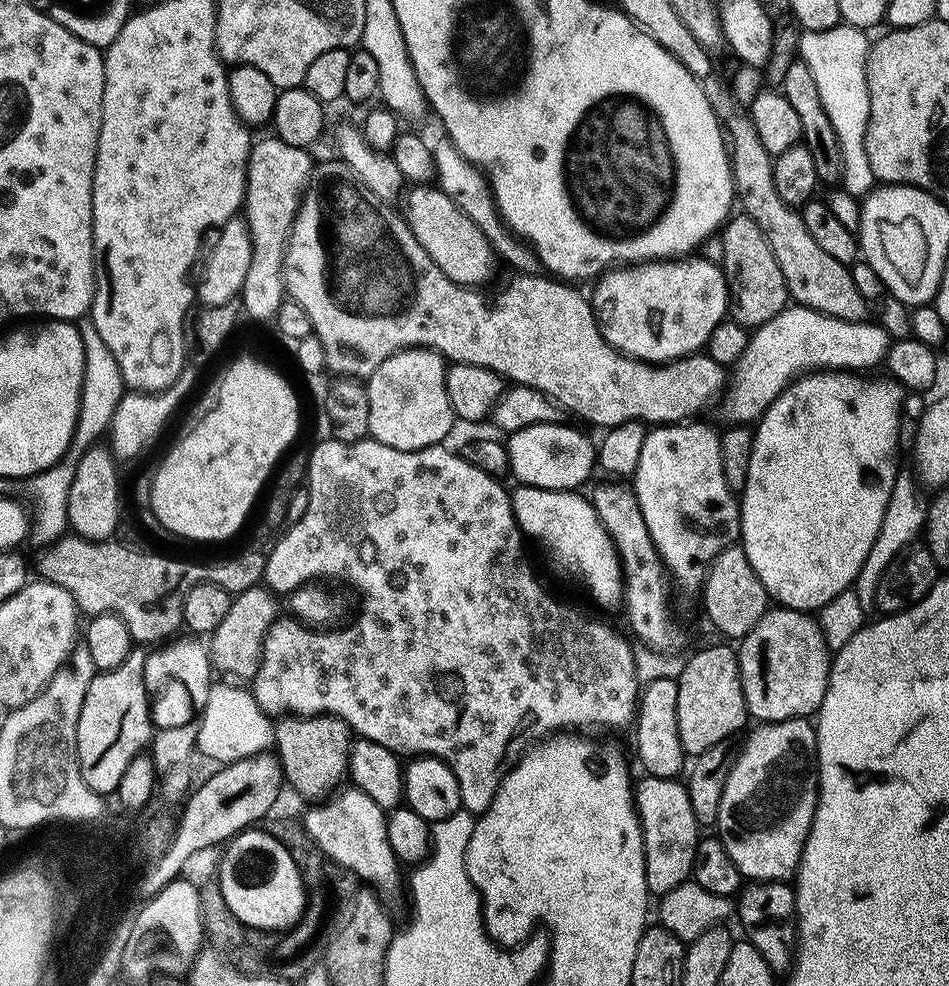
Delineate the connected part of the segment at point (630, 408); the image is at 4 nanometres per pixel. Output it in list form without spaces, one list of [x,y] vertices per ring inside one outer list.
[[[339,158],[328,160],[325,164],[317,163],[312,170],[312,179],[308,181],[307,188],[304,189],[304,199],[300,201],[300,209],[292,223],[292,232],[288,235],[288,249],[284,251],[284,290],[294,302],[306,310],[306,314],[312,323],[312,330],[322,342],[326,350],[327,371],[340,378],[367,378],[372,372],[378,370],[391,355],[408,348],[430,348],[440,353],[448,362],[458,364],[473,364],[482,366],[486,370],[494,370],[498,375],[504,377],[505,381],[513,385],[521,384],[530,386],[542,394],[546,394],[550,399],[556,401],[557,405],[565,413],[573,412],[576,416],[581,416],[584,420],[589,420],[592,424],[597,424],[600,430],[607,430],[618,426],[622,422],[639,420],[648,426],[663,426],[666,424],[679,424],[691,421],[708,403],[719,401],[728,383],[729,373],[725,365],[714,362],[707,354],[697,354],[695,356],[683,356],[681,360],[673,360],[667,364],[645,364],[643,360],[636,360],[633,356],[623,356],[621,352],[610,347],[606,338],[602,338],[600,328],[596,324],[596,315],[592,312],[592,301],[587,295],[579,292],[579,287],[565,282],[559,278],[549,278],[544,274],[516,274],[513,280],[505,288],[500,288],[492,297],[487,300],[483,296],[483,291],[477,290],[472,286],[461,286],[455,284],[422,250],[418,238],[408,228],[408,222],[399,211],[392,209],[393,205],[387,200],[378,198],[374,190],[370,190],[361,182],[356,175],[346,166],[344,161]]]

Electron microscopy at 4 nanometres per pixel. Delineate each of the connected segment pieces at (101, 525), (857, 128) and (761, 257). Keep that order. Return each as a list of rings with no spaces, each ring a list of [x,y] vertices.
[[[97,446],[86,450],[76,467],[74,486],[70,486],[68,522],[78,536],[97,542],[107,541],[115,534],[115,526],[122,519],[120,513],[120,476],[116,473],[118,461],[111,447]]]
[[[839,23],[830,30],[817,32],[801,31],[799,44],[799,59],[810,66],[810,74],[814,74],[814,82],[818,85],[818,95],[822,97],[822,106],[826,106],[826,114],[830,118],[830,126],[834,126],[834,134],[838,134],[838,146],[842,150],[843,191],[851,196],[863,198],[872,191],[877,183],[870,170],[870,162],[866,159],[866,126],[870,118],[870,94],[866,86],[866,62],[870,47],[869,33],[862,28],[855,28],[846,23]]]
[[[743,214],[736,215],[733,215],[722,228],[722,237],[724,236],[722,267],[728,280],[730,316],[742,327],[755,330],[758,326],[770,322],[770,318],[778,315],[783,308],[789,307],[790,297],[786,278],[782,278],[778,258],[774,258],[774,250],[770,250],[766,234],[762,234],[754,218]]]

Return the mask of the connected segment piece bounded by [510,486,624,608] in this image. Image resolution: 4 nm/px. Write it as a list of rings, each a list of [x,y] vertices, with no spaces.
[[[516,486],[511,489],[512,509],[516,515],[516,522],[520,526],[521,533],[529,541],[537,540],[548,551],[548,556],[568,576],[577,576],[584,580],[588,592],[604,608],[612,608],[621,603],[624,598],[624,571],[620,568],[620,559],[616,553],[614,542],[602,526],[598,514],[594,510],[591,499],[580,497],[579,491],[570,492],[546,492],[542,488],[530,488]]]

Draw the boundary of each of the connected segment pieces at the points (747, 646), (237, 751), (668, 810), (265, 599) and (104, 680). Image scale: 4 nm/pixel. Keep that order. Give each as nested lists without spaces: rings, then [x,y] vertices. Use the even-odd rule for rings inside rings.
[[[783,606],[769,607],[764,617],[739,641],[740,677],[742,694],[746,698],[749,717],[756,722],[775,722],[777,720],[798,720],[817,715],[828,689],[828,675],[832,669],[833,653],[824,640],[819,619],[797,608]]]
[[[213,683],[208,702],[198,720],[195,747],[204,756],[217,760],[223,766],[240,759],[250,759],[260,753],[267,753],[276,743],[276,729],[273,717],[258,706],[247,687],[238,688],[230,684]]]
[[[647,774],[641,777],[641,780],[639,777],[635,781],[634,795],[644,843],[646,886],[653,897],[659,898],[690,879],[694,850],[696,843],[702,839],[702,828],[694,818],[694,806],[690,806],[688,789],[679,779]]]
[[[257,586],[233,595],[230,614],[210,633],[211,662],[217,669],[241,676],[241,681],[251,681],[258,674],[260,654],[264,651],[264,639],[270,626],[278,618],[277,597],[267,587]],[[212,640],[212,642],[211,642]]]
[[[134,650],[118,666],[109,672],[97,671],[94,682],[90,682],[90,690],[86,690],[86,702],[82,702],[82,714],[78,718],[78,734],[76,735],[76,757],[82,778],[90,790],[101,794],[115,793],[122,782],[122,774],[126,774],[126,766],[136,756],[141,755],[149,747],[154,735],[150,693],[143,680],[145,653]]]

